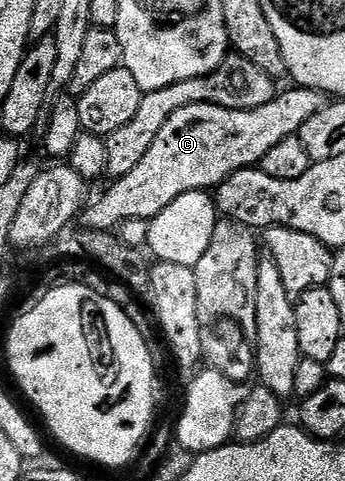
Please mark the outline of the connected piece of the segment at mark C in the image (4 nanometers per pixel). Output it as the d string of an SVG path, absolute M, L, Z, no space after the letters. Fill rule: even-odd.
M295 86L293 90L286 91L283 95L281 92L268 105L260 105L247 111L217 107L211 103L184 105L184 109L176 109L176 113L172 113L172 117L164 121L160 133L156 133L156 141L152 141L152 146L148 149L148 153L144 153L140 165L133 167L132 173L124 173L124 177L113 180L106 195L100 196L95 203L93 200L83 210L80 216L81 222L86 222L85 226L92 231L114 231L124 221L152 220L161 211L168 209L168 205L172 205L176 197L193 191L209 192L211 189L217 189L228 177L232 177L232 173L245 167L258 167L268 149L284 141L284 137L298 134L304 121L308 121L308 117L312 117L324 106L323 92L300 86Z

